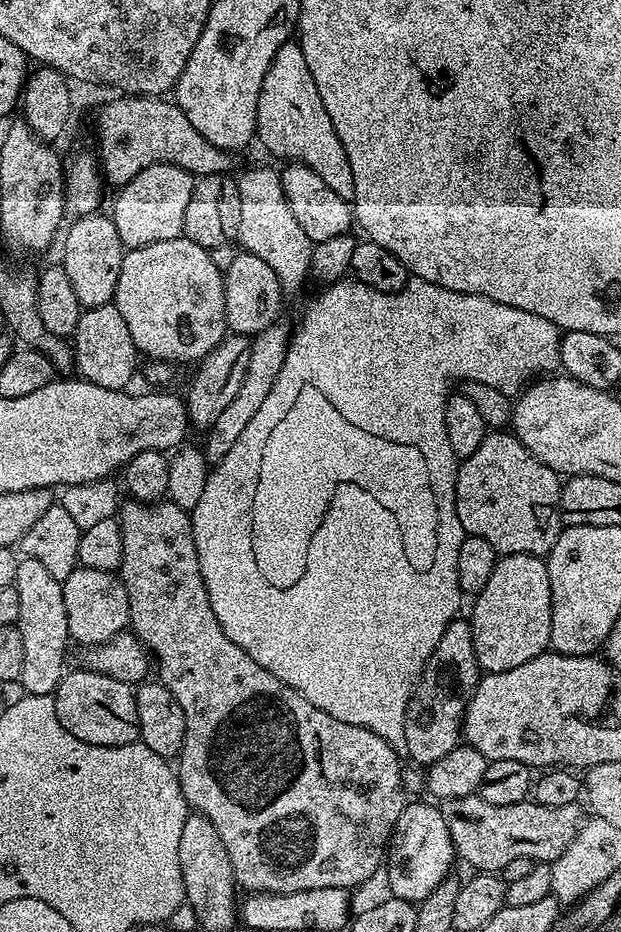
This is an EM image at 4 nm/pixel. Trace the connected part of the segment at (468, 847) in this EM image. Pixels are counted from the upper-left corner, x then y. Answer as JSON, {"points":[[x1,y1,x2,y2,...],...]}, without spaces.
{"points":[[479,794,446,800,439,805,455,855,459,859,461,856,472,870,484,874,499,873,514,858,531,858,534,862,557,860,580,833,580,807,579,803,555,808,535,802,490,806]]}

